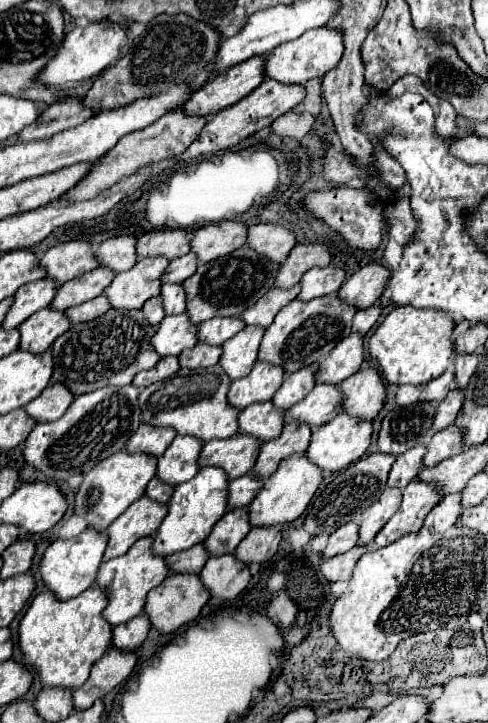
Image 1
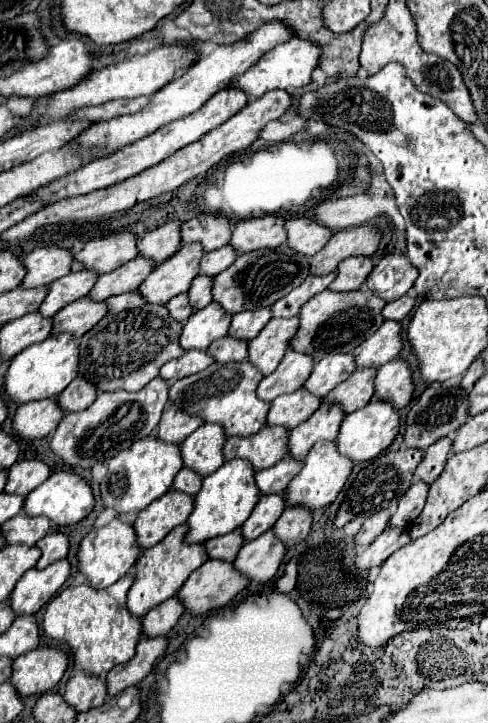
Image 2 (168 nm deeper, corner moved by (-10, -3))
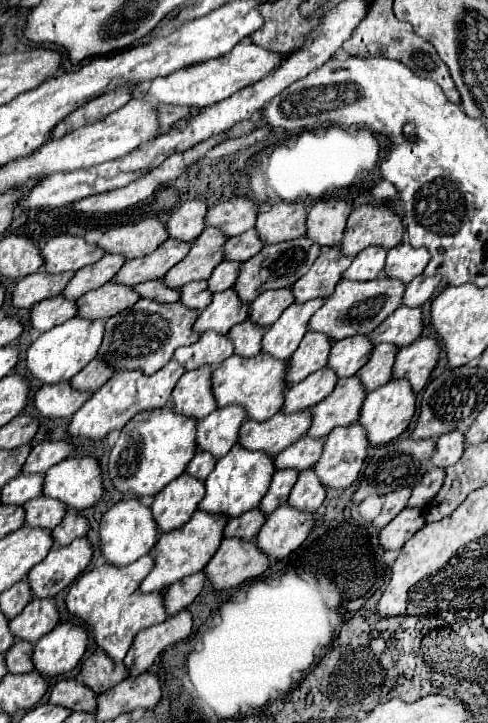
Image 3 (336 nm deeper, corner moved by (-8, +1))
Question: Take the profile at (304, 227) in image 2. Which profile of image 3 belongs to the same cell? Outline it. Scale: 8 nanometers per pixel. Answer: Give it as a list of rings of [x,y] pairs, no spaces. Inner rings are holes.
[[[323,198],[315,202],[309,210],[307,236],[321,246],[339,244],[343,240],[343,232],[351,212],[353,206],[347,200]]]

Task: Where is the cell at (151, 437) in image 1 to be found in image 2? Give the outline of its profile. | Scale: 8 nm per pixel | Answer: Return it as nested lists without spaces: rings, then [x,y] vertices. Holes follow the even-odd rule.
[[[167,408],[159,420],[157,438],[167,444],[181,444],[199,426],[199,420],[191,420],[191,416],[183,416],[183,412],[175,412],[175,408]]]

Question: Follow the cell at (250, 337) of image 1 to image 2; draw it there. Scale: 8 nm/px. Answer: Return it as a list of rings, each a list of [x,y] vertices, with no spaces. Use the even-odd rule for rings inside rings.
[[[271,318],[267,326],[249,342],[249,362],[261,370],[263,376],[271,374],[283,354],[287,352],[287,340],[297,328],[297,318]]]

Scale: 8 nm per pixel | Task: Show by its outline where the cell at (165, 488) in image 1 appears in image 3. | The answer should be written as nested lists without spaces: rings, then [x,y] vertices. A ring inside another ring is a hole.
[[[197,452],[195,454],[195,458],[189,462],[189,466],[187,466],[187,474],[191,474],[191,476],[197,476],[199,480],[205,480],[209,474],[211,474],[211,470],[215,468],[215,464],[217,464],[217,460],[209,454],[209,452]]]

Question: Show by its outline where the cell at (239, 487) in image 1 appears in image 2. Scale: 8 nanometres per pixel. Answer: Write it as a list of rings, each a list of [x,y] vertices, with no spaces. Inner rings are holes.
[[[287,458],[279,460],[269,470],[257,472],[255,484],[261,494],[279,494],[279,492],[283,492],[283,488],[287,488],[287,484],[295,478],[295,474],[299,474],[301,466],[303,466],[303,462],[299,462],[299,460],[287,460]]]

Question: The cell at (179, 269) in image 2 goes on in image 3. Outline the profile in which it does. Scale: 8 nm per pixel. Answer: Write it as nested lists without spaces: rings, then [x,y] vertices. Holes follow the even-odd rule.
[[[207,226],[203,234],[191,244],[189,256],[185,256],[177,266],[173,266],[163,278],[169,288],[181,288],[193,280],[207,280],[217,264],[225,260],[223,244],[227,236],[213,226]]]

